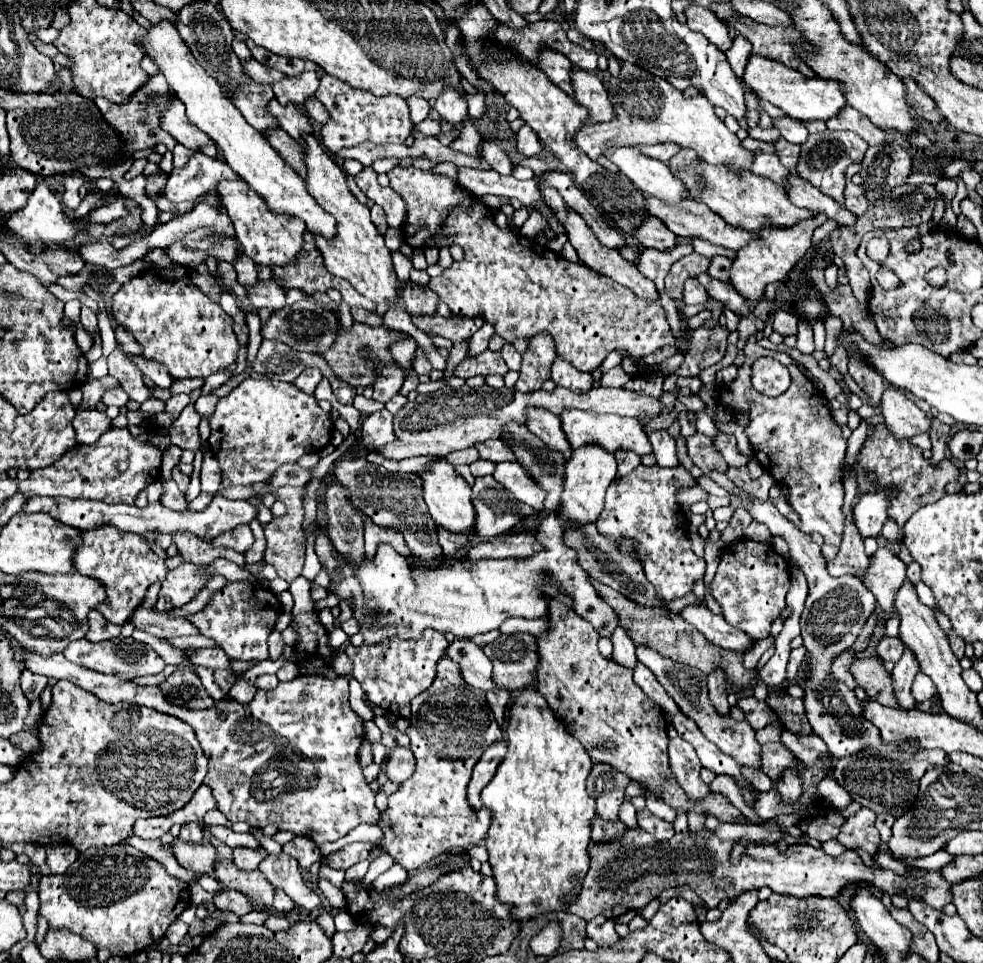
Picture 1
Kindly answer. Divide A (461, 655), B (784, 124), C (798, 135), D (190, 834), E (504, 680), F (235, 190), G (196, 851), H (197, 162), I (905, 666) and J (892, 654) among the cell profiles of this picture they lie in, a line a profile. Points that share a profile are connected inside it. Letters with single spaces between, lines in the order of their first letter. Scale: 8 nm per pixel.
A
B C
D
E
F
G
H
I
J

